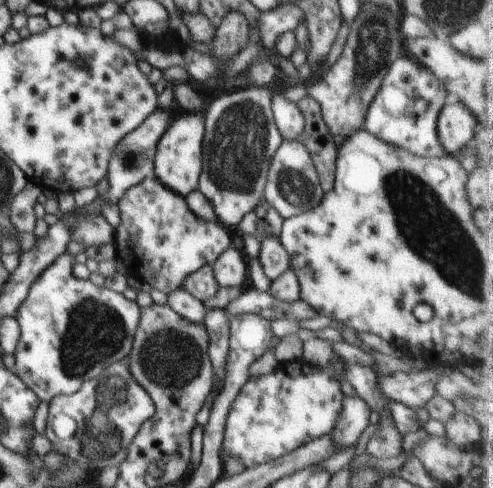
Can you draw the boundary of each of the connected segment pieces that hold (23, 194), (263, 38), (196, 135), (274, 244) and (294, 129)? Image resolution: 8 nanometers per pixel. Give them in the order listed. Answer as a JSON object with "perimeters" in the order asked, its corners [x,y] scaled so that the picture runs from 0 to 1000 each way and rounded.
{"perimeters":[[[[57,371],[57,377],[24,410],[20,426],[20,451],[32,471],[69,480],[73,467],[73,441],[69,422],[77,414],[77,402],[85,398],[83,381]]],[[[580,2],[568,16],[527,23],[519,41],[519,66],[527,74],[527,90],[540,94],[544,102],[556,102],[564,76],[576,66],[596,66],[609,49],[623,49],[617,20]]],[[[363,234],[349,258],[333,268],[318,295],[312,322],[312,352],[337,385],[377,406],[402,387],[402,369],[410,357],[410,289],[416,268],[416,234]]],[[[531,488],[525,492],[527,514],[523,533],[531,541],[533,559],[548,578],[564,574],[580,553],[588,553],[588,525],[566,488]]],[[[562,189],[552,197],[552,230],[562,262],[576,285],[609,283],[619,246],[604,213],[580,203],[572,189]]]]}

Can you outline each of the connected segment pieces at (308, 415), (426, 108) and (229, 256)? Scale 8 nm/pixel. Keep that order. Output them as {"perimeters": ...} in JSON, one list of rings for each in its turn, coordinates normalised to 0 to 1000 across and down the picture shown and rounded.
{"perimeters":[[[[686,725],[677,730],[682,730],[682,742],[665,754],[643,754],[631,748],[619,752],[613,740],[592,740],[588,746],[562,748],[558,760],[548,766],[505,773],[491,791],[491,799],[479,807],[456,861],[450,943],[479,939],[501,961],[556,945],[637,900],[671,889],[686,865],[694,820],[698,820],[694,791],[686,783],[686,775],[696,770],[686,756],[698,756],[698,746],[702,746],[702,740]]],[[[822,109],[787,139],[767,193],[742,230],[738,264],[771,287],[844,320],[892,324],[905,307],[888,287],[886,250],[909,201],[909,189],[892,164]]],[[[479,508],[454,512],[446,529],[428,541],[438,578],[446,588],[458,586],[458,590],[491,590],[499,574],[499,543],[501,537]]]]}

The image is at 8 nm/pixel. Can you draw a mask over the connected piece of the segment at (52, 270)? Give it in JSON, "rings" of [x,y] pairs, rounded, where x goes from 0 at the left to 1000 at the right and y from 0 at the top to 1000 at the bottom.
{"rings":[[[130,518],[65,582],[59,605],[37,633],[43,691],[30,721],[28,764],[67,799],[81,822],[105,824],[122,807],[154,807],[172,779],[201,773],[227,746],[260,732],[284,660],[284,629],[247,600],[191,584],[181,572],[158,572],[146,559],[154,525]]]}

